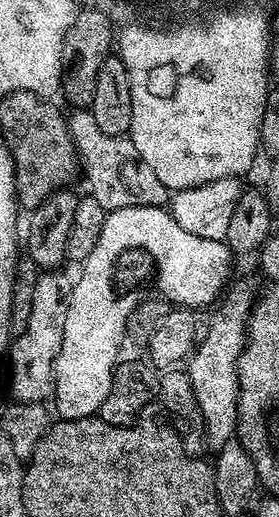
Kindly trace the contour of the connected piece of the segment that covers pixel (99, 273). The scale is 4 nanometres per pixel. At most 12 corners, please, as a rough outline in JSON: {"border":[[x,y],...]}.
{"border":[[168,208],[106,212],[71,285],[51,398],[100,414],[127,319],[158,285],[200,311],[235,255]]}

